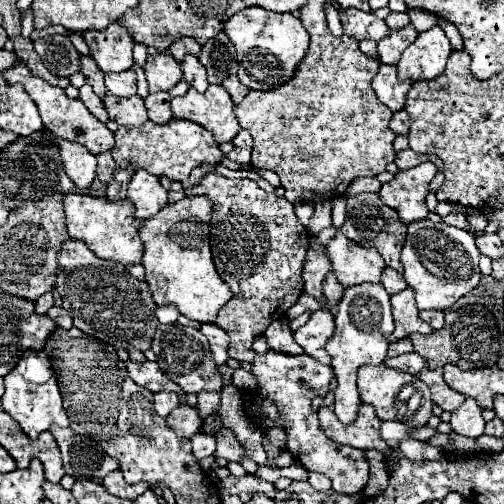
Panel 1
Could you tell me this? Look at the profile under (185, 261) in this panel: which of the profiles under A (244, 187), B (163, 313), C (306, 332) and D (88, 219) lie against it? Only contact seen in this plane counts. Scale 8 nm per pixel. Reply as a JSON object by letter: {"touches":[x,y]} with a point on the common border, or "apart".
{"A":{"touches":[211,250]},"B":{"touches":[171,305]},"C":"apart","D":{"touches":[140,241]}}

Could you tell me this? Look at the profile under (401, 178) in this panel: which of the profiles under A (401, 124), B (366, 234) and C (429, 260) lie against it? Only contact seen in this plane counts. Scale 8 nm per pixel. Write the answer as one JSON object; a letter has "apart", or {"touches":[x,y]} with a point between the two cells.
{"A":"apart","B":{"touches":[393,208]},"C":{"touches":[417,219]}}

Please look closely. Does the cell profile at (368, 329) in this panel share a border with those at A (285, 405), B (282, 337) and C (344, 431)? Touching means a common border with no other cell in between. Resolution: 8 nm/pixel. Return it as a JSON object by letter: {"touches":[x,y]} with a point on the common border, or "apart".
{"A":{"touches":[333,370]},"B":"apart","C":{"touches":[343,421]}}

